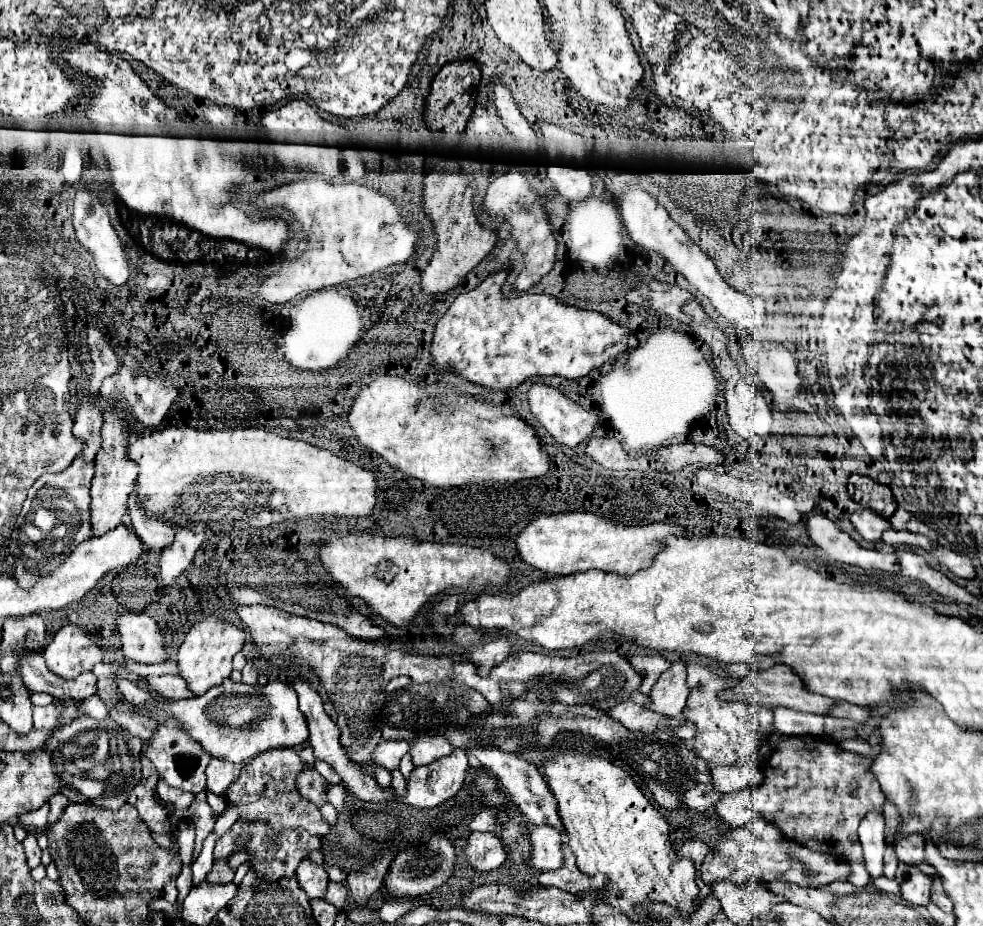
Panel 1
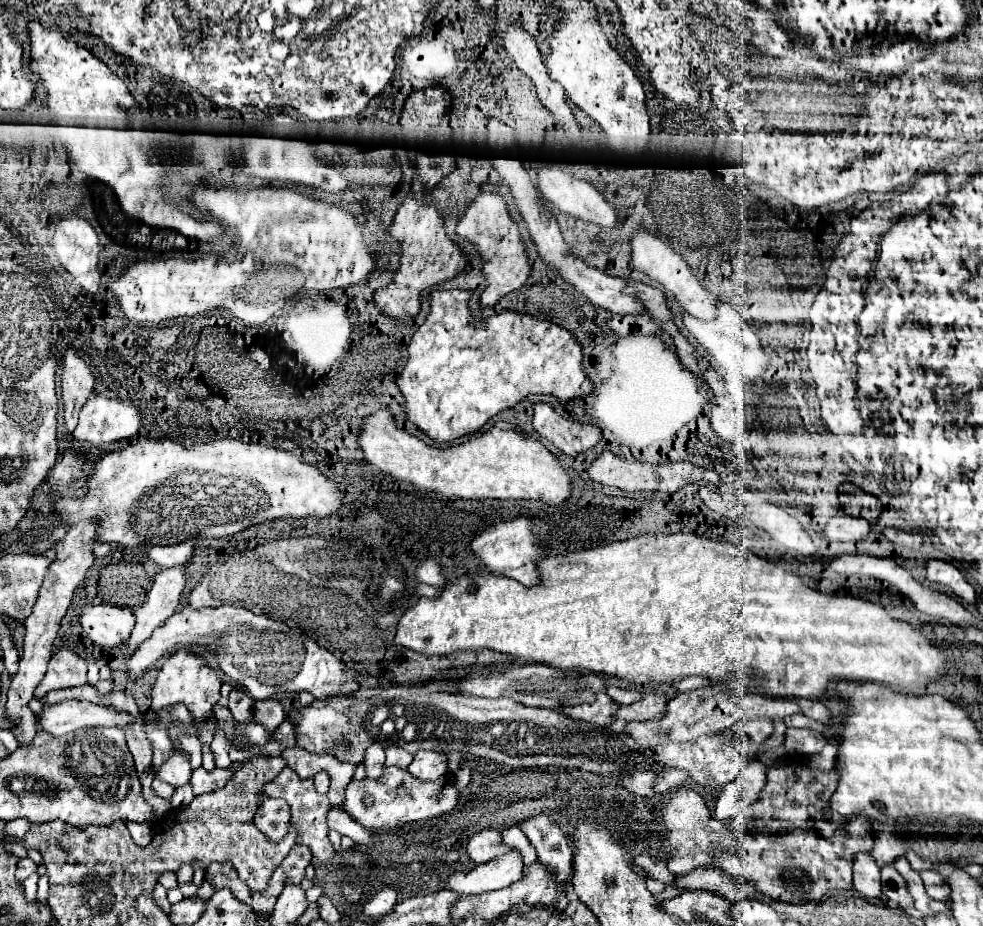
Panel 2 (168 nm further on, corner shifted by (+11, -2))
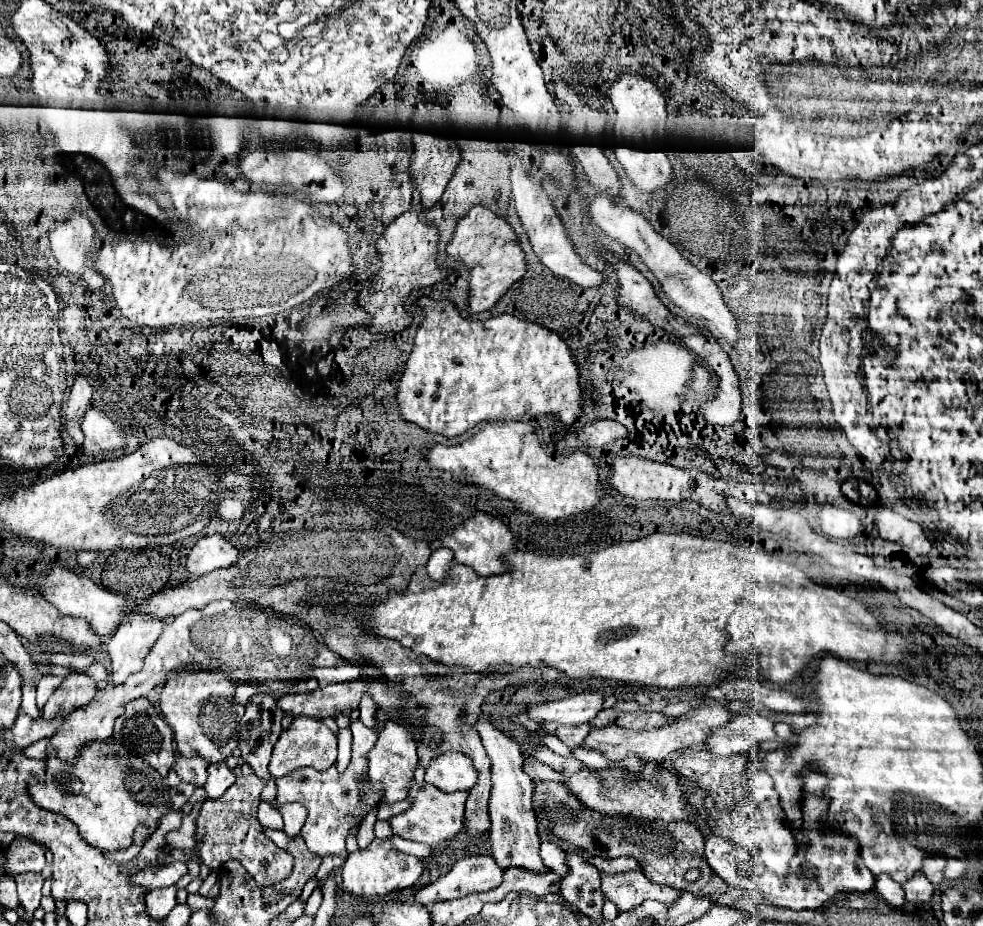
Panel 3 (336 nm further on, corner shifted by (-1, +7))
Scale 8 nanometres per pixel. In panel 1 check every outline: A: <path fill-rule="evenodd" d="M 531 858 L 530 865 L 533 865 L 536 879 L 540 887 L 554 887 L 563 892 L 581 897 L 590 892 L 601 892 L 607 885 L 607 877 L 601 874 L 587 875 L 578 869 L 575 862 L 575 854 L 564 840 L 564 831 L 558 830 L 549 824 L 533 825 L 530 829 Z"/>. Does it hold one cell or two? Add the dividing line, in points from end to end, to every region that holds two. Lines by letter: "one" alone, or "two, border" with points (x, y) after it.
A: two, border (565, 841), (561, 847), (563, 864), (557, 869), (538, 873)

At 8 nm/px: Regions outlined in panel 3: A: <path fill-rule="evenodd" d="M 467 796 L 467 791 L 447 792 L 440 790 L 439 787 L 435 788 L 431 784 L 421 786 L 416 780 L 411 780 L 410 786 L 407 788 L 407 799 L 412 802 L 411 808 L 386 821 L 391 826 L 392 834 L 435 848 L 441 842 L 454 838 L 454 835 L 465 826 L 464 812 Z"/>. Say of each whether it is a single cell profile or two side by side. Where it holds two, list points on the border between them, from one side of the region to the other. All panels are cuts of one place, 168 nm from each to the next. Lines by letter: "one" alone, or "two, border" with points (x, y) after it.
A: one

